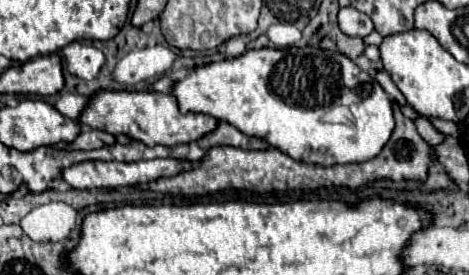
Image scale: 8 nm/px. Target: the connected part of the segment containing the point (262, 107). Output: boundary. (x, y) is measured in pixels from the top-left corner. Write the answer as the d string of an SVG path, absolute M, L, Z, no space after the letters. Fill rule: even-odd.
M288 47L288 49L250 49L236 59L224 59L218 63L208 63L190 71L182 81L172 87L182 113L206 113L220 121L226 121L250 137L260 137L272 147L284 151L296 161L316 163L316 165L338 165L338 163L362 163L376 157L390 133L394 131L392 101L386 91L362 71L350 57L338 51L324 51L318 47ZM334 105L348 105L354 115L352 125L326 123L324 113Z

